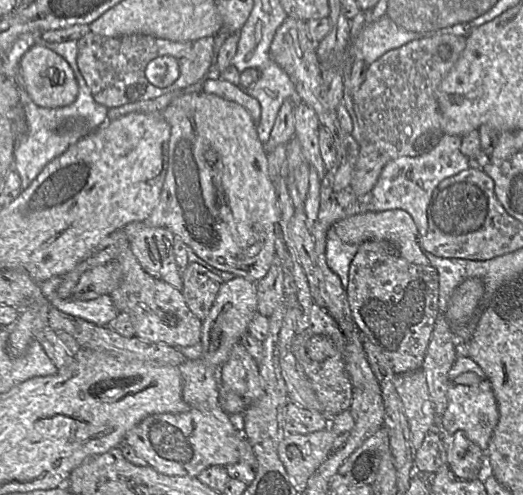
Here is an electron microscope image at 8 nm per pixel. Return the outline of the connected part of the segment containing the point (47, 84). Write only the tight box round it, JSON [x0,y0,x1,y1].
[18,42,79,107]

